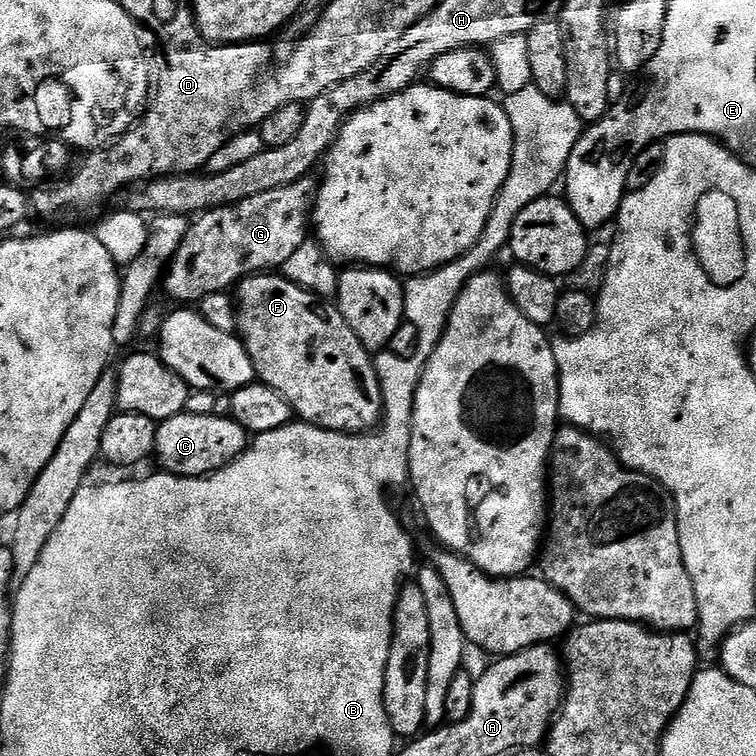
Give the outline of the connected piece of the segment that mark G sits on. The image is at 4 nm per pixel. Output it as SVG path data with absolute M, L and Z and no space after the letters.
M305 178L296 184L269 190L267 194L203 213L189 227L184 241L173 254L162 288L174 299L181 300L181 305L192 306L206 298L206 294L235 289L248 276L283 269L286 258L310 236L314 207L314 184L310 181Z

